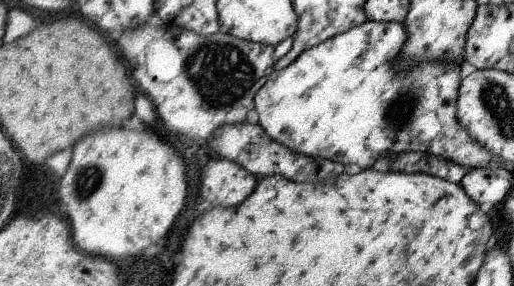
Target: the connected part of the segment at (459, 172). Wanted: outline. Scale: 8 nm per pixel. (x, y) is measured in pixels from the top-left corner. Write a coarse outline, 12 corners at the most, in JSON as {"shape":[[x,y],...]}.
{"shape":[[425,152],[394,155],[391,168],[454,183],[470,170]]}

